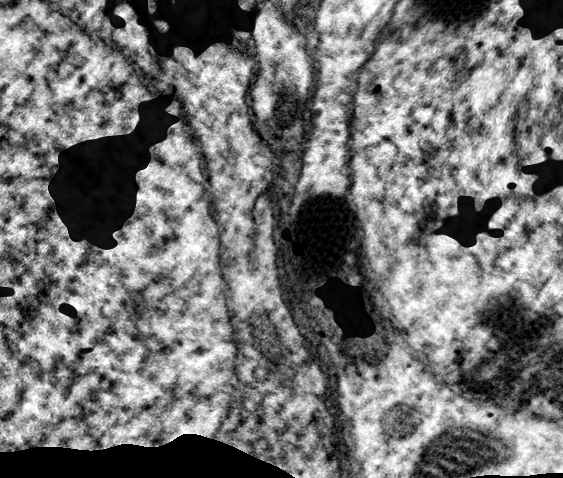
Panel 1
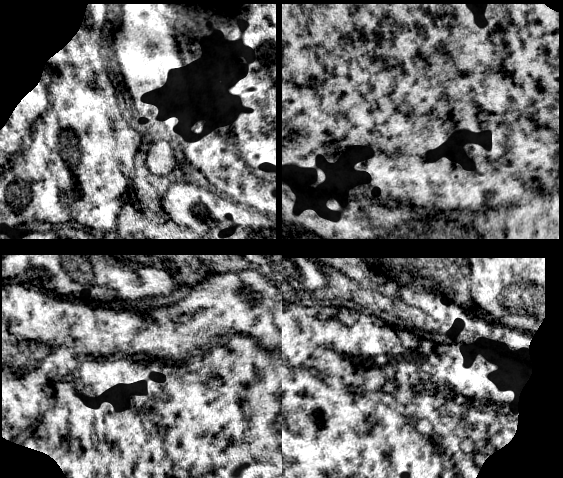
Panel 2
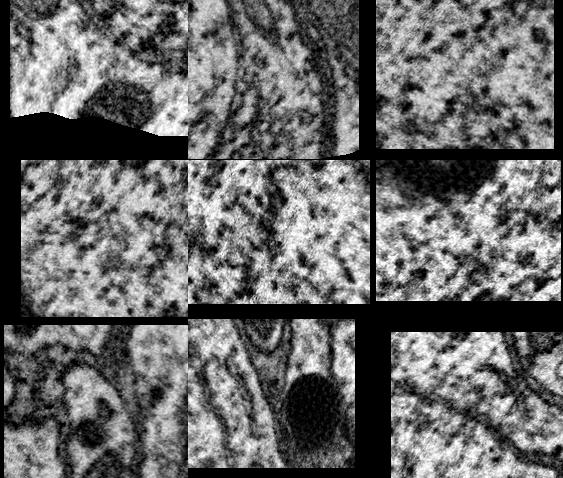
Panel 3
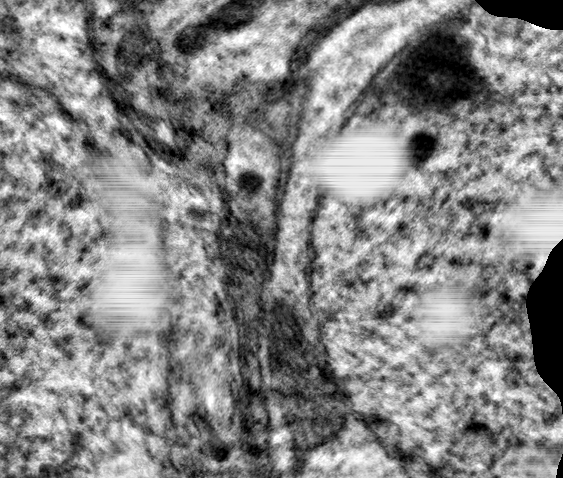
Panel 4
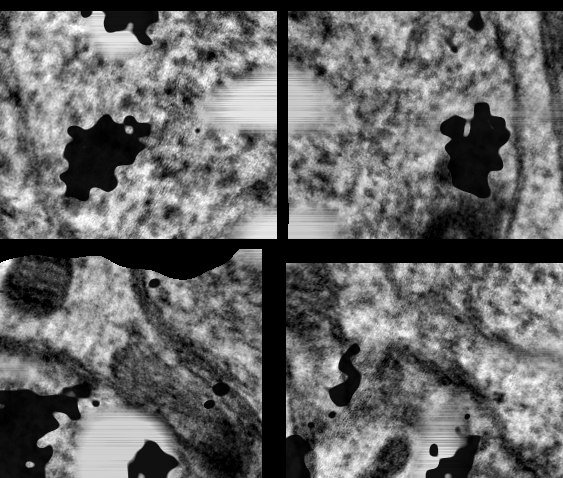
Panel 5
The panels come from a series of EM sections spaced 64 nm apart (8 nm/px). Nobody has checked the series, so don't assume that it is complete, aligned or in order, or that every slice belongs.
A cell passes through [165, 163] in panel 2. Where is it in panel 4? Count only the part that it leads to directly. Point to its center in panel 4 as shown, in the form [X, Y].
[277, 116]

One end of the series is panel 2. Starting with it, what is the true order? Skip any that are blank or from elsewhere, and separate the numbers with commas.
2, 4, 5, 3, 1

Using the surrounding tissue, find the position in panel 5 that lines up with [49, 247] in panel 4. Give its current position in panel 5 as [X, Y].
[186, 197]

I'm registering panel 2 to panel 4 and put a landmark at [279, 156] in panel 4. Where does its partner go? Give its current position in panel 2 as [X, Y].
[185, 172]

